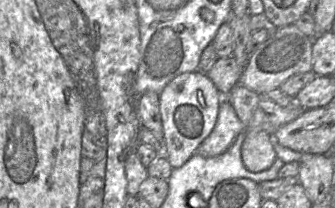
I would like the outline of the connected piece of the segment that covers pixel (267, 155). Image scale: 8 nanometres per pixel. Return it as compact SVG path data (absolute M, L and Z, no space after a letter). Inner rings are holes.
M265 131L247 132L241 149L242 161L251 172L264 171L277 158L271 135Z

